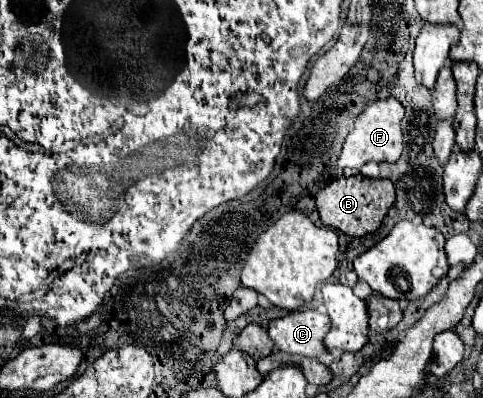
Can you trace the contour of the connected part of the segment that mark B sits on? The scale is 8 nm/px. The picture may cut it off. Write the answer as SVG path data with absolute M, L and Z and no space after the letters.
M363 175L337 177L317 193L315 201L323 225L339 229L351 237L363 237L381 225L383 217L395 203L395 187L387 179L369 179Z

